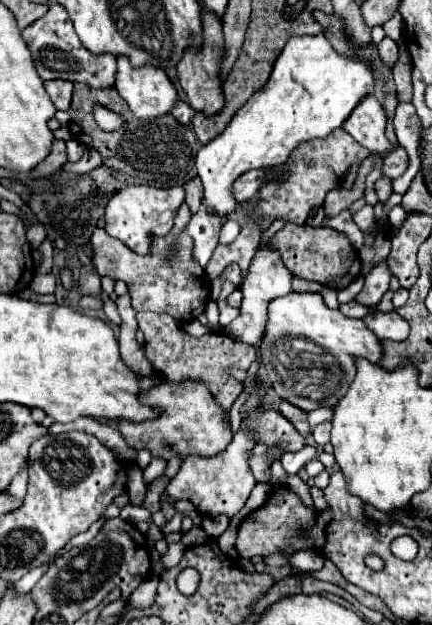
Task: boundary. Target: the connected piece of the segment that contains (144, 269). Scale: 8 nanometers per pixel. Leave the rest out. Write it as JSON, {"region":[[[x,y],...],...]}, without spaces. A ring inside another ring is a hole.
{"region":[[[183,202],[179,206],[179,212],[175,216],[173,230],[155,240],[153,254],[139,256],[133,250],[129,250],[121,240],[111,238],[103,228],[95,228],[91,236],[91,250],[93,250],[93,264],[101,276],[109,276],[113,280],[123,280],[129,288],[129,296],[133,302],[133,308],[137,312],[151,310],[159,314],[169,314],[181,322],[191,322],[197,316],[201,316],[209,302],[209,280],[205,276],[205,270],[199,264],[193,264],[191,258],[191,240],[185,236],[183,228],[189,222],[191,210]],[[169,248],[175,248],[175,254],[169,256]]]}

